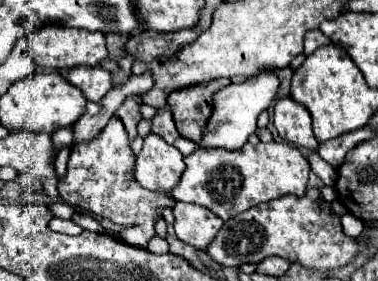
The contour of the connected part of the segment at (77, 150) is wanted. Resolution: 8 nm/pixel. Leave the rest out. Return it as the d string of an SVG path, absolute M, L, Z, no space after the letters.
M112 117L108 121L108 125L98 133L98 139L94 137L88 143L76 143L70 149L68 169L66 169L66 175L58 183L58 193L66 203L88 209L88 211L92 211L100 217L106 217L106 219L110 219L118 225L124 225L124 227L138 225L138 227L152 229L154 221L160 217L160 207L172 207L174 199L168 197L168 195L154 195L154 191L146 191L134 179L130 179L132 171L134 171L134 155L132 155L132 149L128 145L128 135L124 131L122 121L118 117Z

